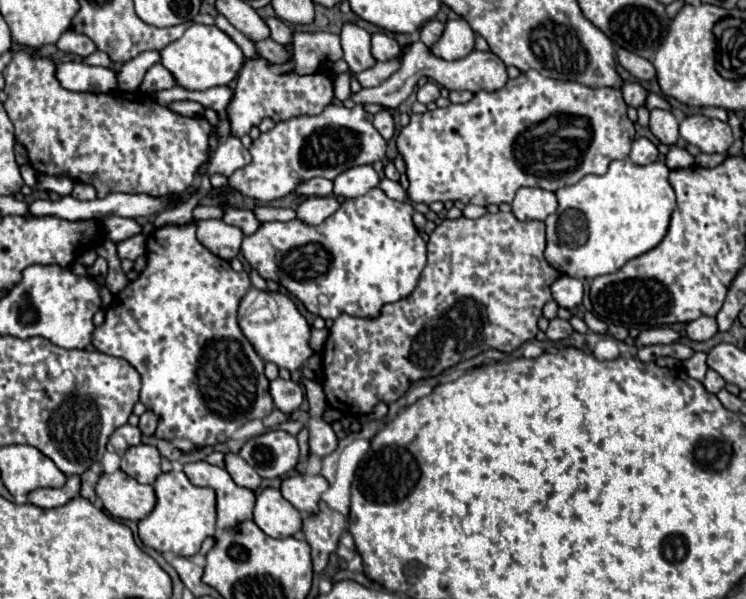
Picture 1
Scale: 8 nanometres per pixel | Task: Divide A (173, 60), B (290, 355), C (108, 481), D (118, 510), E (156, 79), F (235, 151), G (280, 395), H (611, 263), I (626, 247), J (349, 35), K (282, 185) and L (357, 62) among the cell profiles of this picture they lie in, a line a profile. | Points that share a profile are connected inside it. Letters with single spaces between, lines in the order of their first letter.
A
B
C D
E
F
G
H I
J L
K

